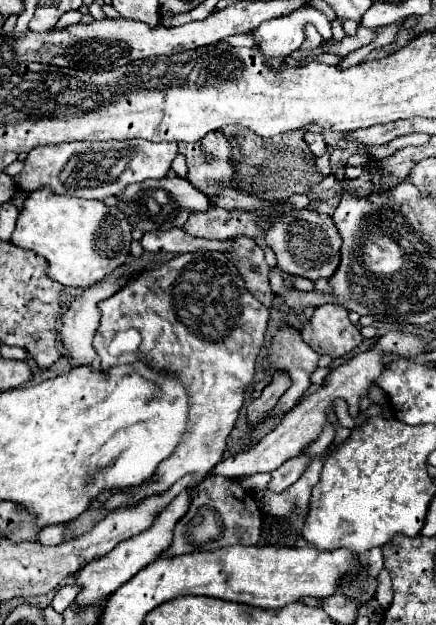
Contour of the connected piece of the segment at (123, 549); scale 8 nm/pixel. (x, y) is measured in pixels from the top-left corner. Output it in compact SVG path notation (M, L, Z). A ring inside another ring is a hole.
M179 494L159 516L157 516L157 522L137 534L137 538L129 538L125 542L119 542L117 548L113 548L113 552L109 552L105 558L99 558L99 560L93 560L89 562L85 568L81 568L77 572L77 584L81 586L81 592L77 594L75 598L75 604L79 606L87 606L87 604L105 604L107 596L113 594L121 584L125 584L129 578L133 578L141 568L145 568L147 564L151 564L159 554L161 550L165 550L165 546L171 542L171 536L173 536L173 526L177 524L177 518L181 518L181 514L185 514L185 510L189 508L189 494Z

